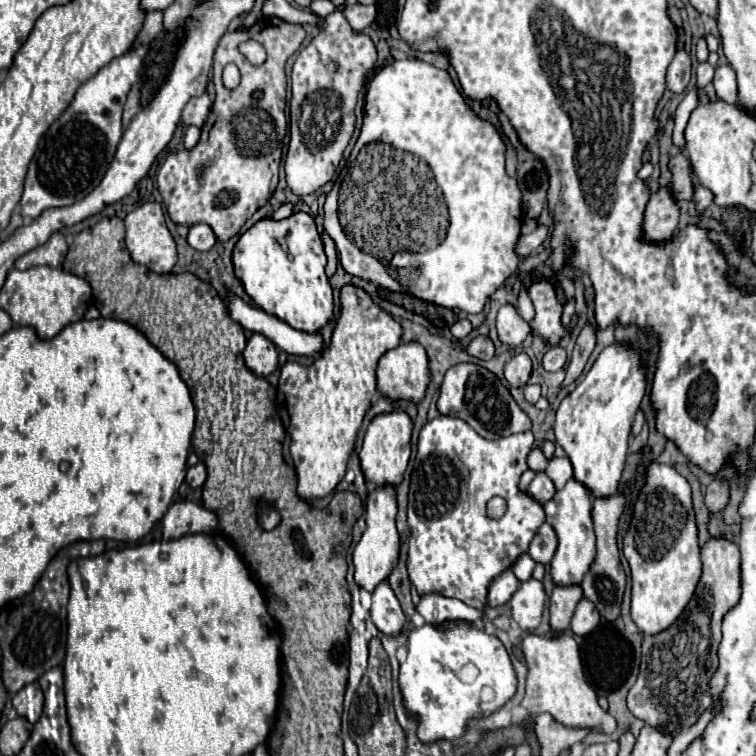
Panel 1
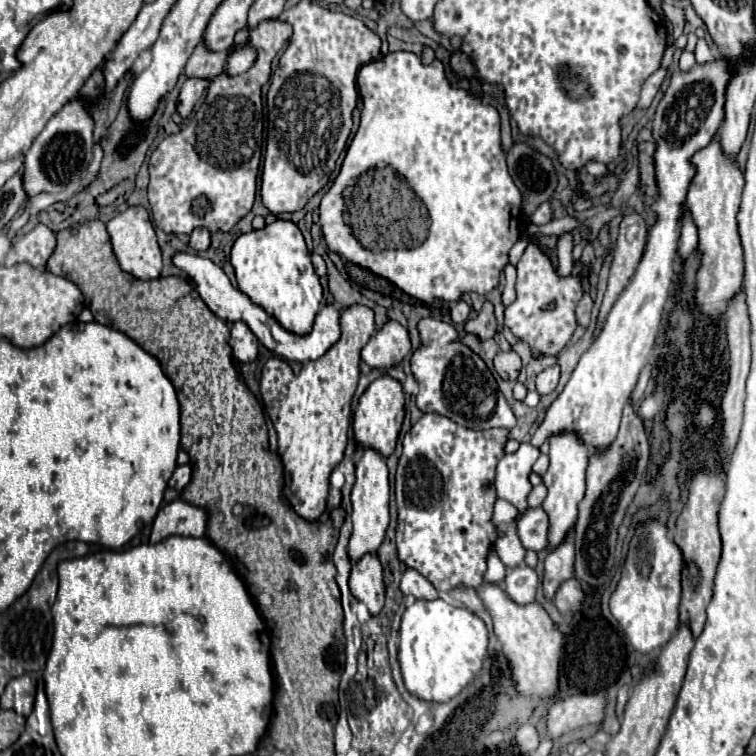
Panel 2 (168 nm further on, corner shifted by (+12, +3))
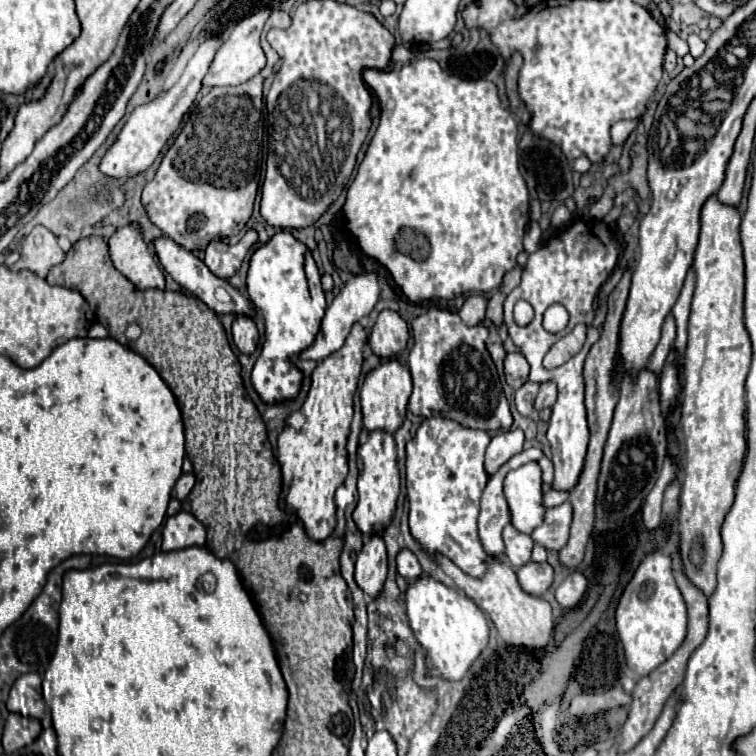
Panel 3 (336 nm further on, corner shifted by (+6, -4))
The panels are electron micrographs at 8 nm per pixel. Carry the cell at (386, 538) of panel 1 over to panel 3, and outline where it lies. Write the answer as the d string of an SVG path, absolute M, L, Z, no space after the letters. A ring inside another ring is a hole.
M370 432L366 444L358 446L358 460L360 460L360 478L358 478L358 504L352 514L358 530L366 536L382 534L396 512L396 500L400 494L400 476L396 466L396 444L394 436L386 432Z

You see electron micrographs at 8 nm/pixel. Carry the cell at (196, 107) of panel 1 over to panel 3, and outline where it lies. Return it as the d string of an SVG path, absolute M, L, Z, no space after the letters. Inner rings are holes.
M270 8L258 10L258 12L242 18L234 26L234 30L226 38L226 42L220 46L208 74L202 80L202 86L208 86L208 88L214 88L214 86L238 86L238 84L254 78L266 66L266 56L264 56L262 46L260 46L260 32L262 32L264 22L268 20L270 12L272 12Z

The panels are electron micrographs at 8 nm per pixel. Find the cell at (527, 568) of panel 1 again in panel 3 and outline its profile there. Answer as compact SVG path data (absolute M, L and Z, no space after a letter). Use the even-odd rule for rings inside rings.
M508 524L504 526L502 538L506 544L506 558L514 568L520 568L522 564L530 562L530 552L532 552L534 542L528 534L522 534L512 524Z

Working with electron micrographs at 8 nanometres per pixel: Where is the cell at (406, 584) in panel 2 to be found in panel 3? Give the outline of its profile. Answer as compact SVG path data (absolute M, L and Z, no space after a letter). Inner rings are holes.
M402 550L398 554L398 574L408 582L416 582L422 576L422 568L418 564L418 558L410 550Z

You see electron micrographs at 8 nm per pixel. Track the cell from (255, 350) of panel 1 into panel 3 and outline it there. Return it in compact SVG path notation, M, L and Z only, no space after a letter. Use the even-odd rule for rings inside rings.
M236 316L234 324L232 324L232 340L234 340L236 348L242 354L250 356L258 348L258 338L260 338L260 334L258 334L256 322L248 316Z

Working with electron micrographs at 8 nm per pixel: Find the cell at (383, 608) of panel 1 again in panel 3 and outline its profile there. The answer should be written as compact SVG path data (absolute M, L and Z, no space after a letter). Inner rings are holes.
M372 536L364 542L364 548L358 554L354 580L370 600L376 600L384 588L386 572L388 564L386 564L384 540L382 536Z

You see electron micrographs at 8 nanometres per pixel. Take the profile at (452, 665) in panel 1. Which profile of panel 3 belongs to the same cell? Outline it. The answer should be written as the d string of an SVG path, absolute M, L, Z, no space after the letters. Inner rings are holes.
M422 576L408 586L406 614L418 644L426 650L426 668L432 678L444 678L448 682L462 680L488 644L490 628L484 612L470 598L434 578Z

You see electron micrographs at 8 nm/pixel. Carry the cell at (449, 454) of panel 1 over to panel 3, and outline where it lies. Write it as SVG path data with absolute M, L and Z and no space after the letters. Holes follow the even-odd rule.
M442 416L426 418L416 430L414 438L406 444L406 488L410 504L410 534L420 542L422 550L436 562L436 556L446 556L462 572L482 578L486 574L486 552L478 538L478 512L480 496L490 474L484 468L484 454L490 444L490 434L482 430L470 430L454 420Z

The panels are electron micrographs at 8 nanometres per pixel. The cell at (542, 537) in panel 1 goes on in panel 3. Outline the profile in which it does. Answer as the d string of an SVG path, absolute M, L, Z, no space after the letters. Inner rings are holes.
M564 502L562 506L546 510L544 522L530 536L538 546L546 550L560 550L568 540L570 522L572 522L572 506Z

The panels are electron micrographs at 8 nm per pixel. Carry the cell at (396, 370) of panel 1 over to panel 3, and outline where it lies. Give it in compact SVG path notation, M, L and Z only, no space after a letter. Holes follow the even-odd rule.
M384 310L380 312L372 332L370 332L370 340L368 346L372 348L372 352L386 360L392 358L400 352L406 350L410 340L410 330L406 326L406 322L398 316L398 312L392 310Z

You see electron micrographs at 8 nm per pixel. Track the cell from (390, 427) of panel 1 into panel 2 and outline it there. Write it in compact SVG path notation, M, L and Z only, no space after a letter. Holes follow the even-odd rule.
M380 375L378 379L374 379L366 391L362 393L358 407L354 411L354 435L356 441L368 449L376 449L380 451L384 457L390 457L398 439L398 431L402 427L402 419L404 419L404 389L402 383L392 379L390 375Z

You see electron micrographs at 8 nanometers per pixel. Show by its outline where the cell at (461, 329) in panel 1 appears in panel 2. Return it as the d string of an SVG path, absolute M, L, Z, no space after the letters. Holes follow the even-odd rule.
M460 299L460 301L450 309L450 317L452 317L454 323L464 323L464 321L468 319L470 311L472 311L472 307L470 307L466 301Z

